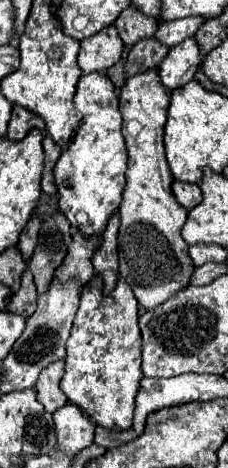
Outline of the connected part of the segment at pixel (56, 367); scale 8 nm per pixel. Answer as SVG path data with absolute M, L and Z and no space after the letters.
M64 360L46 366L46 370L42 370L42 374L38 376L36 394L38 394L38 402L42 402L46 412L56 412L68 402L58 386L62 374L64 374Z

